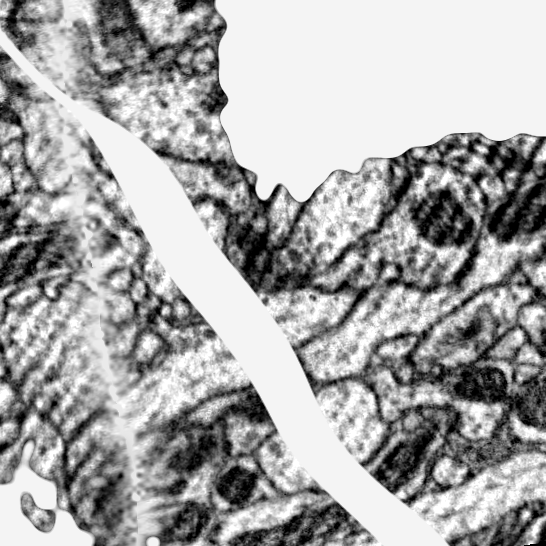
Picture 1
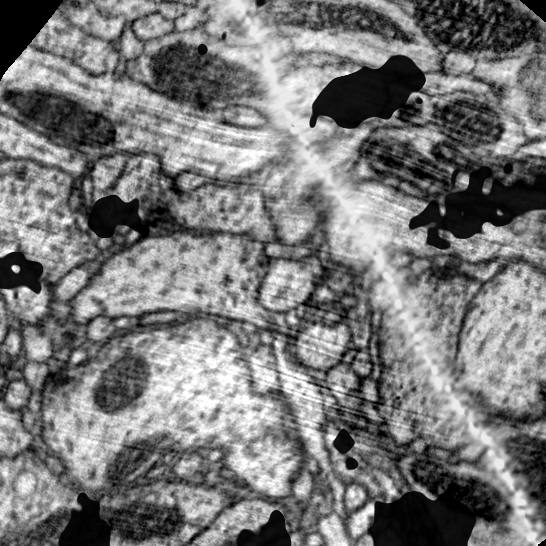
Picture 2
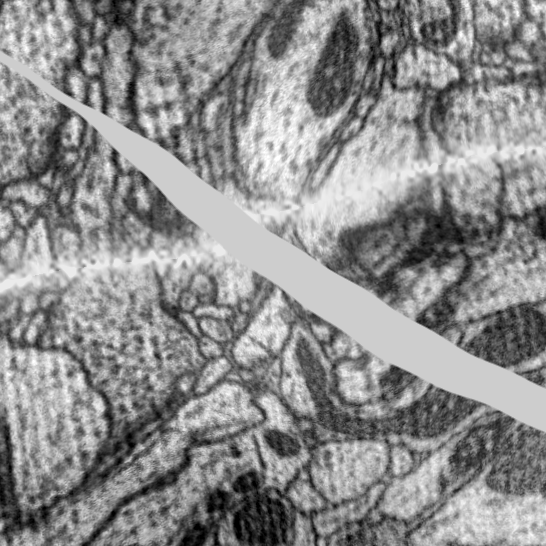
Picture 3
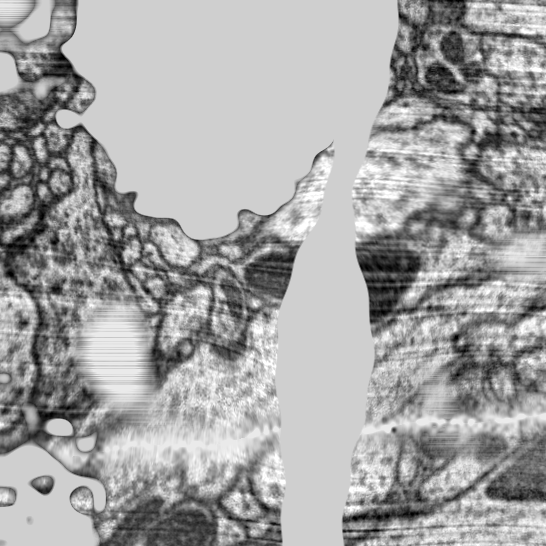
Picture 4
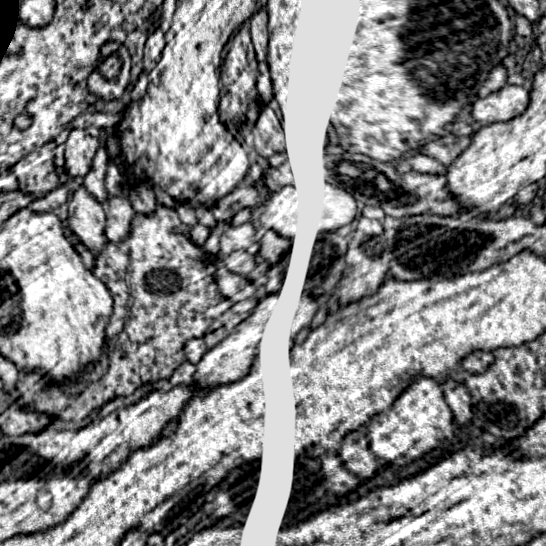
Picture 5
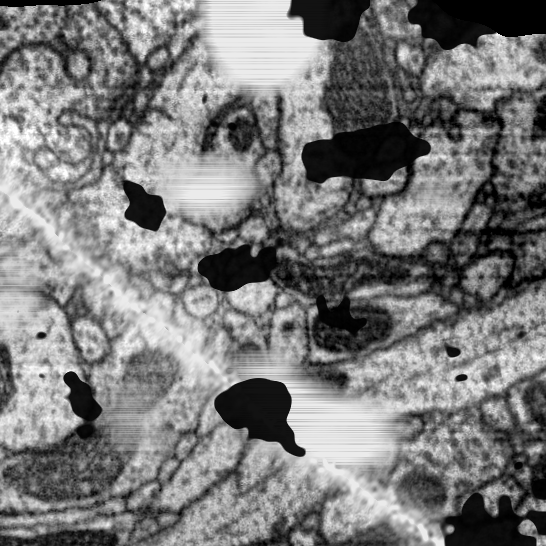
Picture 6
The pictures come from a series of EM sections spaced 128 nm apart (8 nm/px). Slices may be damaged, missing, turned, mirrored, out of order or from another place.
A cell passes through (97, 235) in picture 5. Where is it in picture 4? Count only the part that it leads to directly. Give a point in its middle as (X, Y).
(16, 202)

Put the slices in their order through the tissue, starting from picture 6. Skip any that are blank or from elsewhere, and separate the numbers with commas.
6, 5, 4, 3, 2, 1

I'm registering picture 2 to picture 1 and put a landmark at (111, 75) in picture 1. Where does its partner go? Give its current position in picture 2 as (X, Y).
(244, 515)

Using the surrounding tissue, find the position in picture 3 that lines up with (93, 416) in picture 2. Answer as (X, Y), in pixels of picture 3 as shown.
(332, 52)

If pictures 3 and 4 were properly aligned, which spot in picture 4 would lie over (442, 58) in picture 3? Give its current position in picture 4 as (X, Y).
(466, 111)

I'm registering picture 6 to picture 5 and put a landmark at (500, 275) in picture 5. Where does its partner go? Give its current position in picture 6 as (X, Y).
(427, 343)

